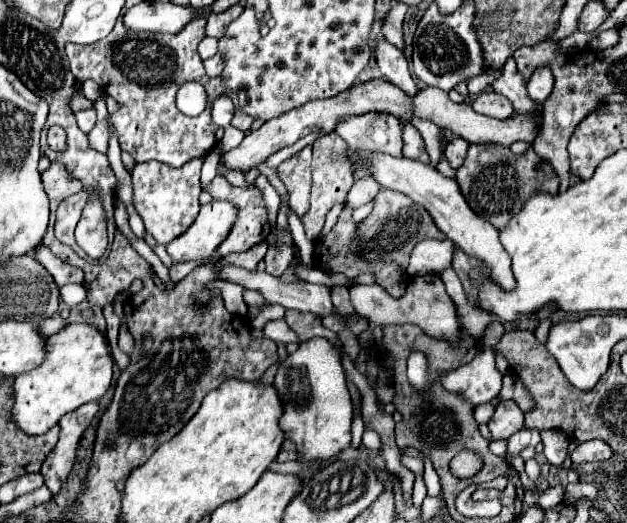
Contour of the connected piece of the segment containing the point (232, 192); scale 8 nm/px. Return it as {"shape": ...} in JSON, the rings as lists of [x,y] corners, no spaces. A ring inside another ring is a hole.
{"shape":[[[217,175],[205,187],[205,191],[209,191],[211,197],[217,201],[219,199],[231,201],[239,209],[239,221],[235,223],[235,229],[231,231],[231,235],[219,245],[217,249],[219,255],[243,253],[267,239],[267,233],[269,233],[267,207],[259,189],[233,187],[223,175]]]}

